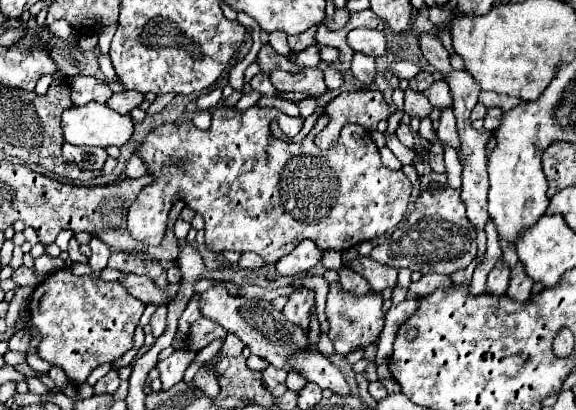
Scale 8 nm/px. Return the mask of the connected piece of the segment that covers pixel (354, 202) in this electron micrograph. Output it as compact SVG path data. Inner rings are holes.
M216 108L214 114L212 114L212 126L208 130L200 130L196 128L194 124L164 124L164 126L158 126L156 130L152 130L144 144L136 150L136 154L144 160L144 164L148 166L148 172L156 176L154 184L146 186L140 190L140 194L136 196L136 200L130 204L128 208L128 232L134 240L140 240L144 242L146 246L158 246L162 242L162 236L164 236L164 230L167 228L167 220L172 202L178 198L178 190L180 190L180 196L186 204L190 204L190 208L194 212L198 212L204 222L206 222L206 246L214 252L222 252L222 250L234 250L234 252L256 252L264 264L276 264L282 256L290 254L290 250L296 248L296 244L300 244L302 240L310 238L312 242L316 242L316 246L320 250L338 250L338 252L344 252L348 248L356 248L360 242L364 240L372 240L376 236L382 236L384 232L388 232L390 228L394 228L406 214L406 208L408 208L408 200L410 200L410 192L412 192L412 186L408 182L408 178L404 176L402 170L390 170L382 164L380 160L380 154L378 154L378 148L376 144L372 142L372 136L366 128L362 126L356 126L356 124L346 124L340 132L340 140L336 142L336 146L332 146L330 150L318 150L314 146L314 136L316 132L320 132L326 124L328 124L328 116L320 116L316 126L312 128L312 132L302 140L302 142L284 142L284 140L278 140L272 136L270 132L270 122L274 120L274 108L248 108L246 112L236 112L234 108Z

